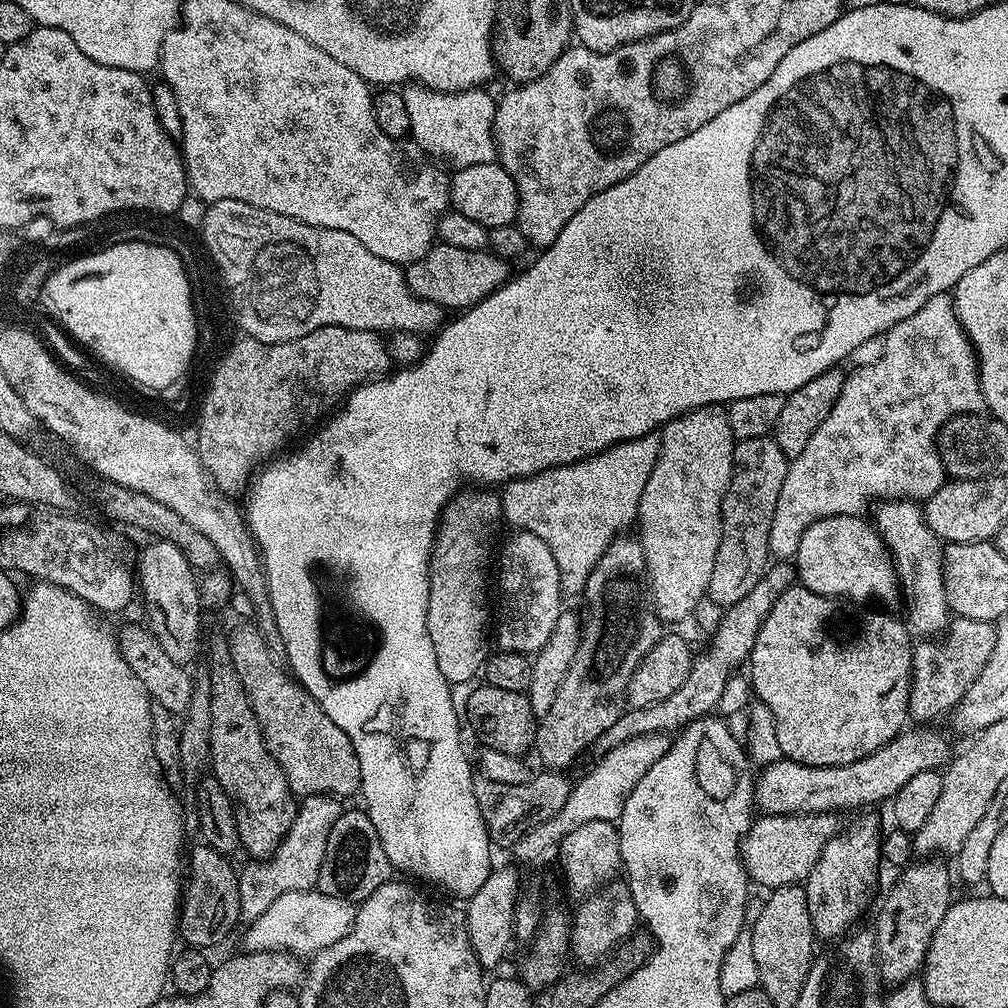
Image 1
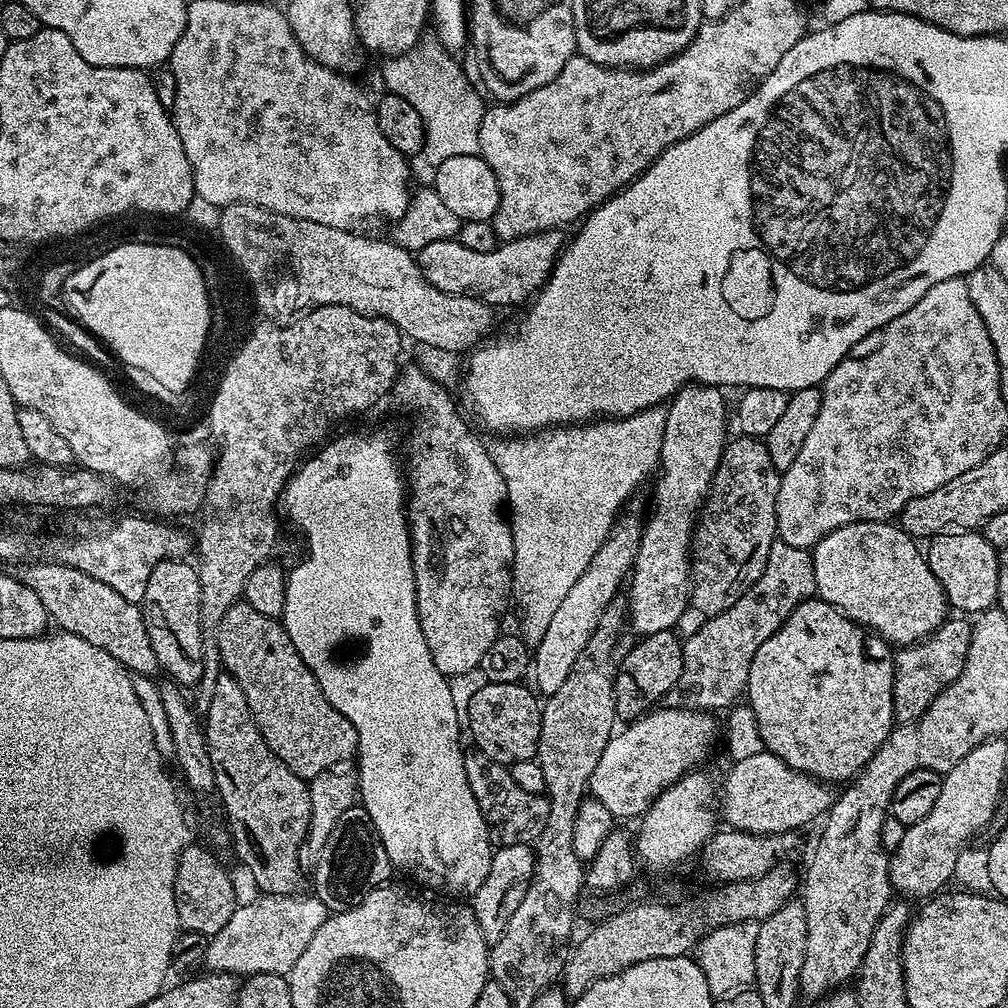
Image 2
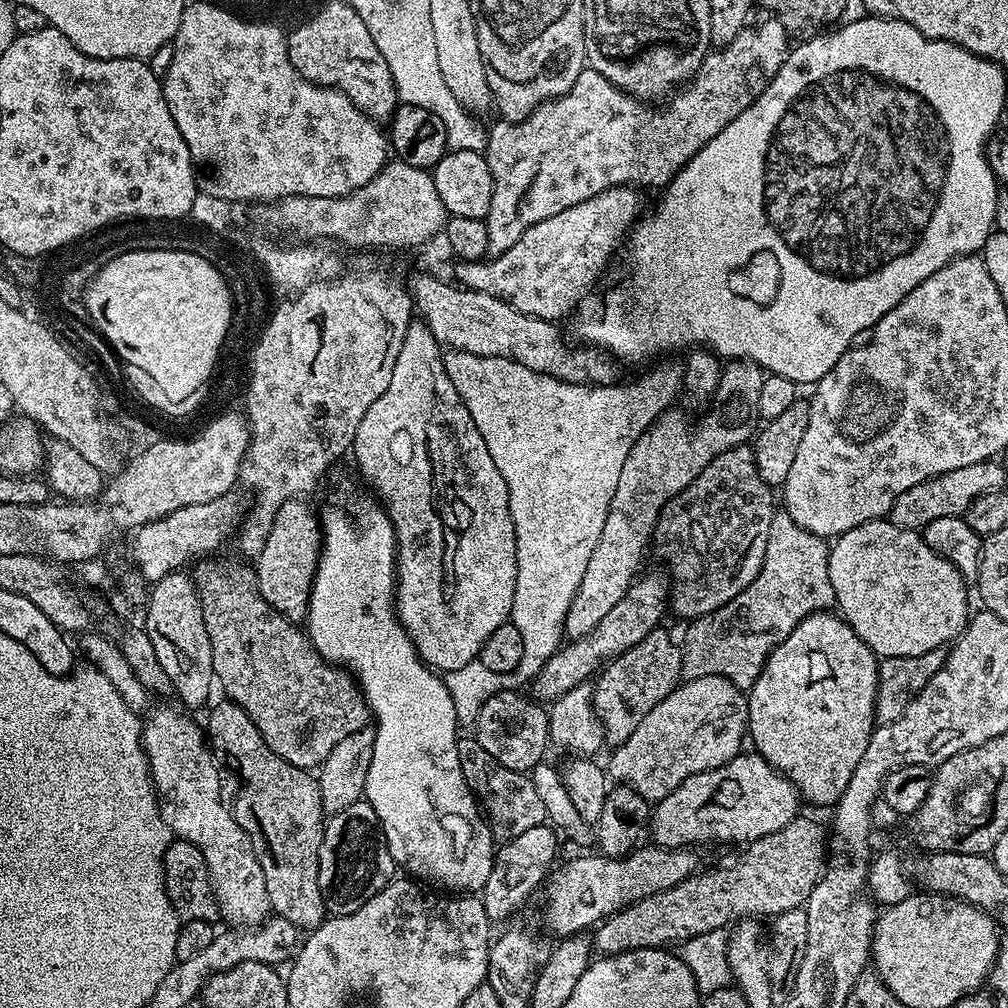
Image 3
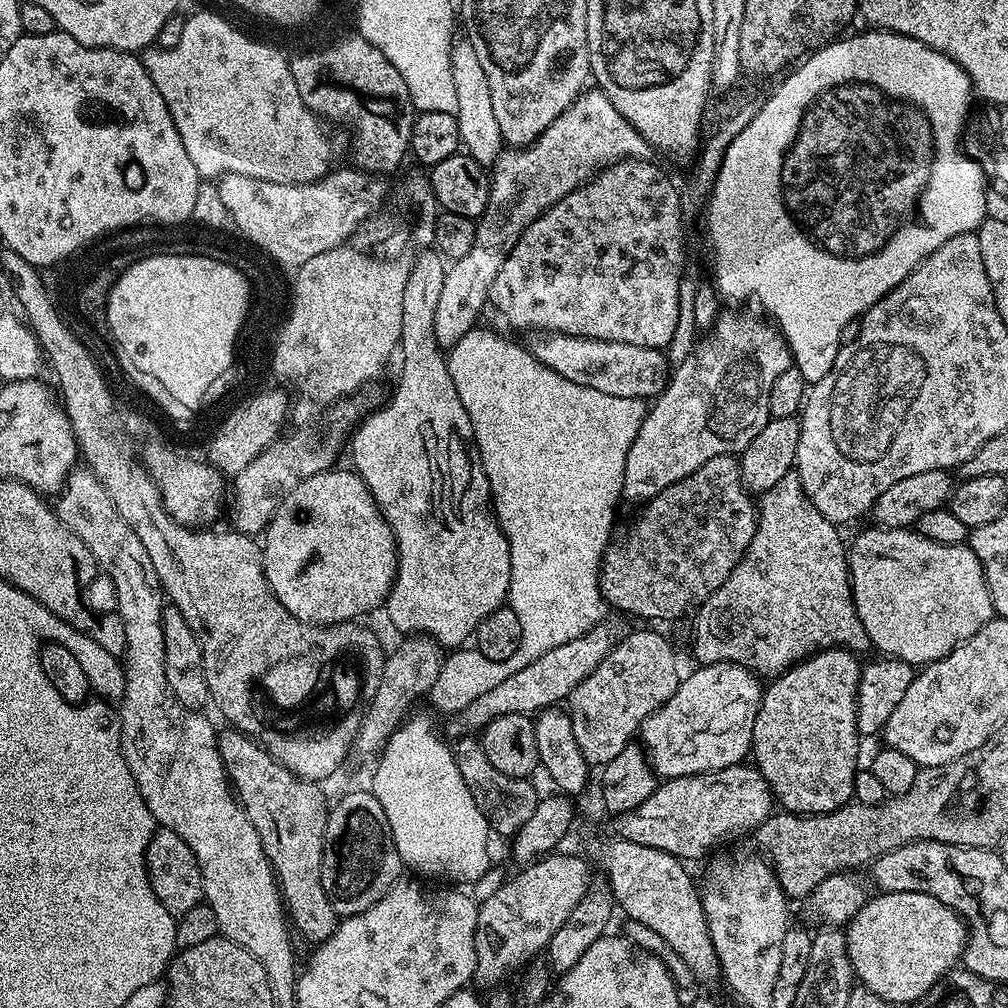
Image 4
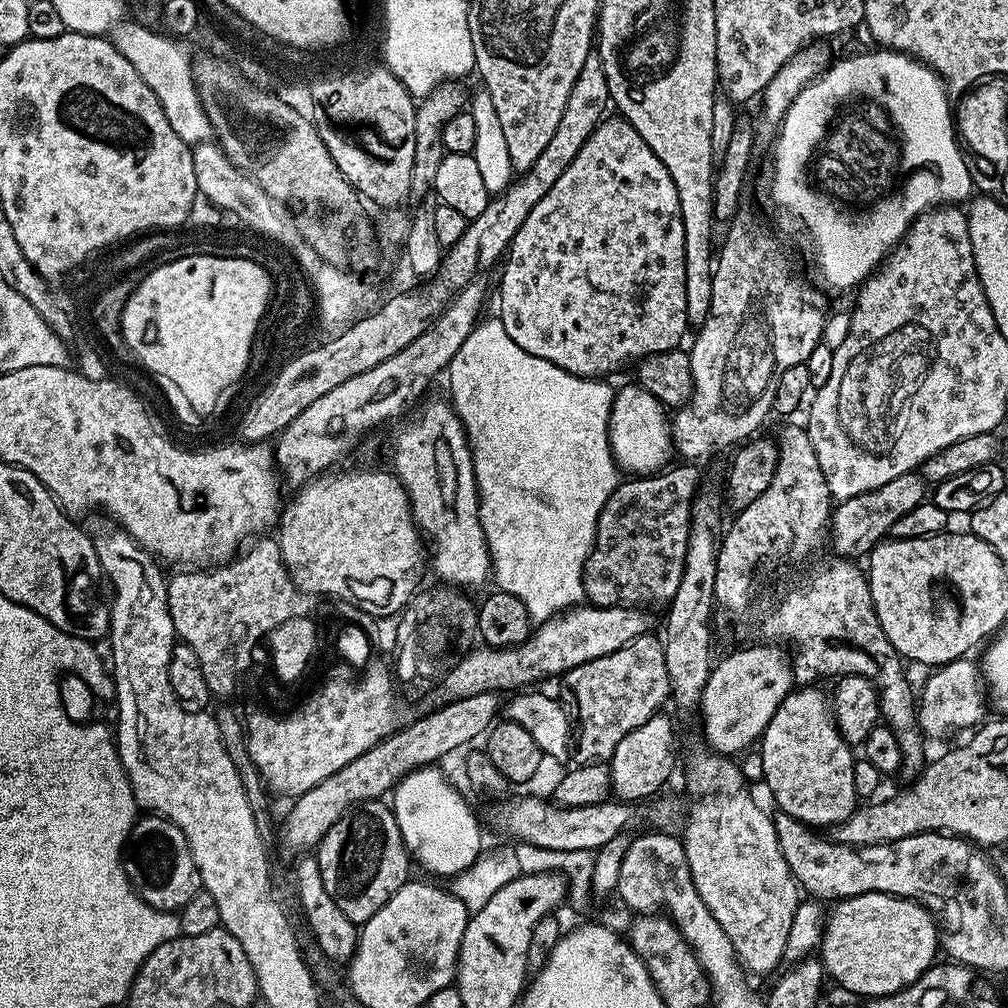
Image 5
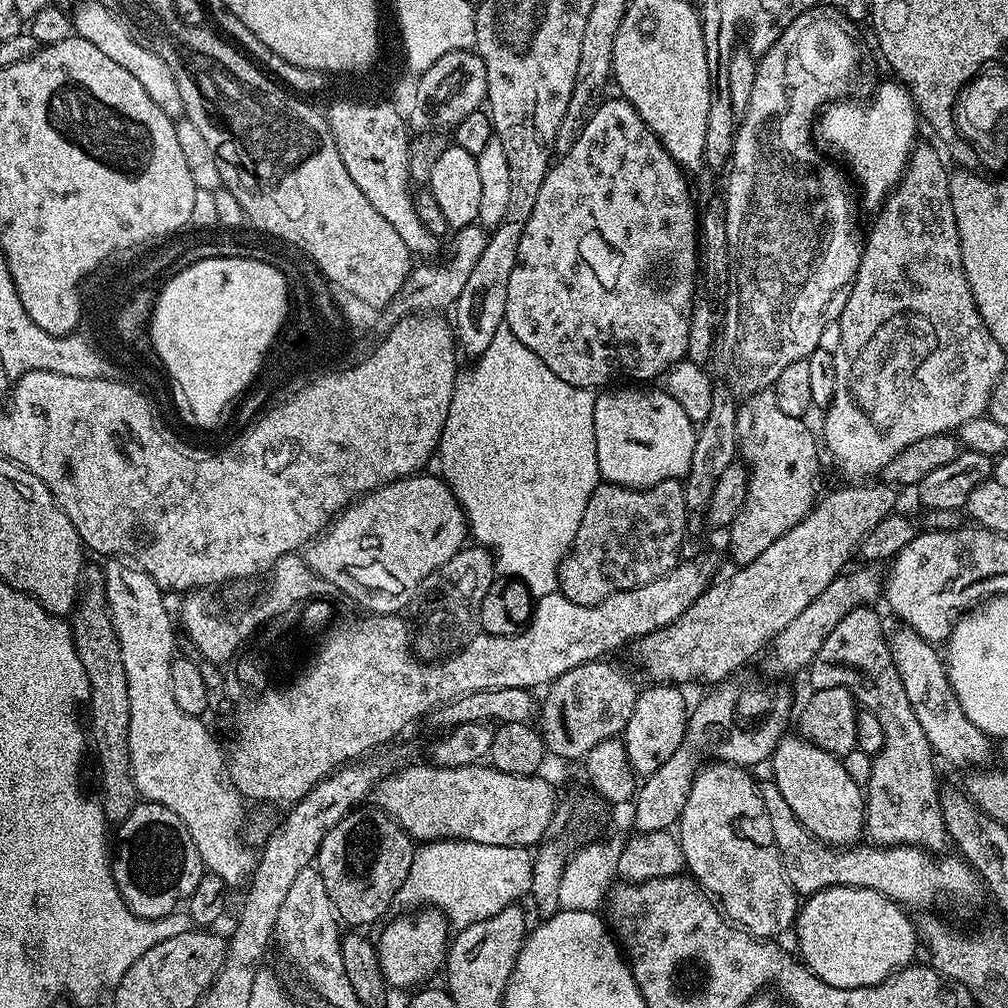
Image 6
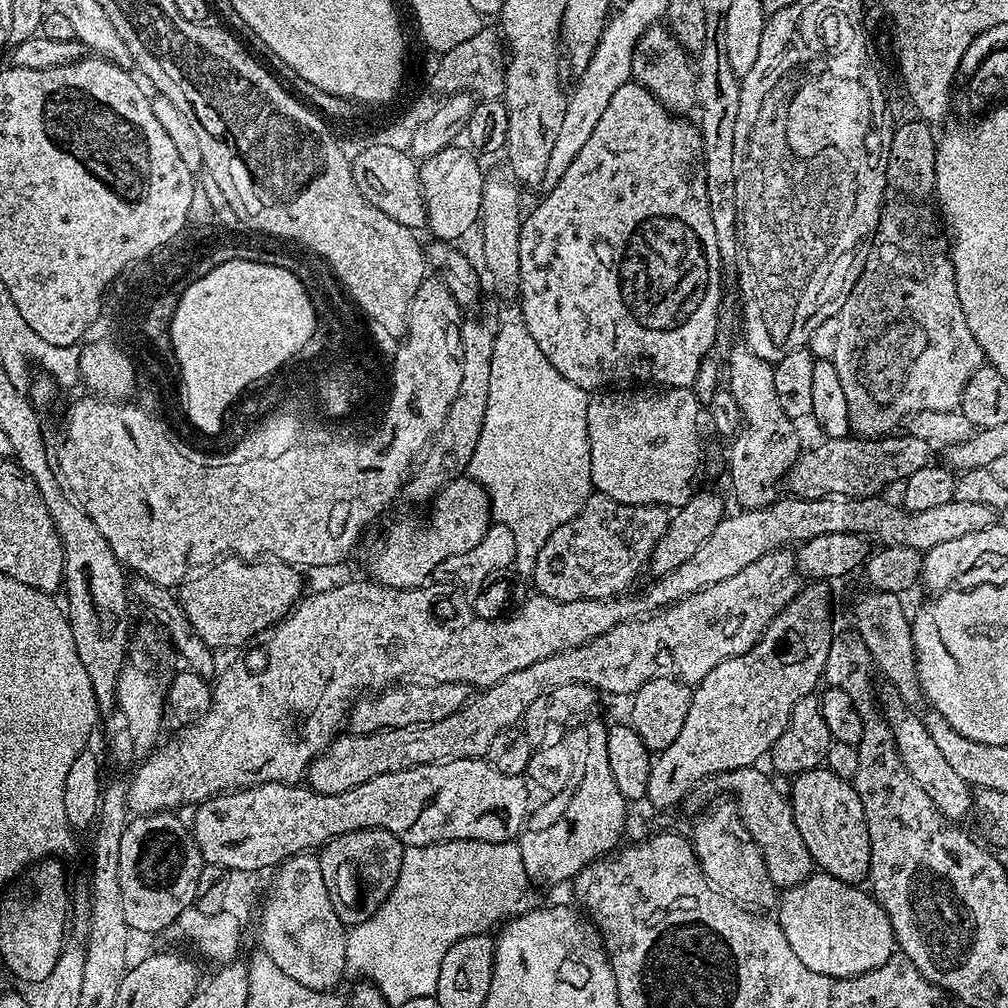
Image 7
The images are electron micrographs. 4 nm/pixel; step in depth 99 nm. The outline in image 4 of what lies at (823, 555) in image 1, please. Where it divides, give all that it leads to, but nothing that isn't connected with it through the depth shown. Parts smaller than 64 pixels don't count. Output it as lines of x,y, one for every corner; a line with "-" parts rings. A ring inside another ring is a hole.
871,527
866,529
853,544
851,541
850,547
847,549
848,576
852,580
852,597
854,598
854,606
858,610
858,618
862,622
862,626
866,626
871,647
873,649
877,648
880,651
877,653
894,660
904,660
913,666
932,664
935,660
940,660
946,654
953,652
959,644
966,642
974,634
978,634
978,630
982,630
982,626
986,626
986,622
994,619
990,590
984,577
984,567
982,566
982,562
974,554
974,550
968,547
967,543
943,544
937,540
926,538
922,533
912,528

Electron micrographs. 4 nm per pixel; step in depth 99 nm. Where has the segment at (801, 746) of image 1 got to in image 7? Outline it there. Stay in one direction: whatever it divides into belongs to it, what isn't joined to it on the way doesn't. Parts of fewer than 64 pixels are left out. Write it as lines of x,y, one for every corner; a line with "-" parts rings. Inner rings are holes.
827,766
811,768
791,781
790,803
798,834
802,834
806,850
810,850
813,865
845,884
859,885
860,879
869,875
872,851
866,814
851,783
838,778

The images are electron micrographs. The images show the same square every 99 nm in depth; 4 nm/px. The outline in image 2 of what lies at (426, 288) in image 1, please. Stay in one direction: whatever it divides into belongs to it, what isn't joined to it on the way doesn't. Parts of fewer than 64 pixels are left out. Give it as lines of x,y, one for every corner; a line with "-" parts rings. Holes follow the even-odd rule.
559,231
539,232
533,236
519,236
517,240
501,243
490,254
478,254
462,246
459,239
430,242
418,253
420,269
426,280
459,296
473,296
493,306
499,304
527,305
548,282
548,276
565,247
566,240

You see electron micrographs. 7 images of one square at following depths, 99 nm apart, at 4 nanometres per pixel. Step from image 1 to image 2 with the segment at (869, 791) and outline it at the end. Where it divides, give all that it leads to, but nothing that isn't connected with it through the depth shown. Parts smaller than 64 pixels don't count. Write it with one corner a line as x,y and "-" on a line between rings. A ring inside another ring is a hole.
767,750
743,758
731,767
724,776
724,788
722,784
718,792
718,808
729,829
763,836
796,832
816,819
819,821
832,807
834,792
825,781
794,770

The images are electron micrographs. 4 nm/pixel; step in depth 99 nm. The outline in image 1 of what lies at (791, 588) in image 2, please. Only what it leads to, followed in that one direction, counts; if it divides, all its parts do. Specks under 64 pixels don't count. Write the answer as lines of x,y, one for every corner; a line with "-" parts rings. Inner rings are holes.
776,562
769,567
758,586
746,594
737,604
729,604
723,609
720,621
716,623
714,631
711,633
712,641
708,644
708,649
704,653
697,655
692,662
690,675
687,676
686,682
670,698
666,698
661,704
646,706
645,708
628,708
598,738
595,747
601,753
609,752
614,746
622,746
622,742
630,742
639,736
645,736
651,732
664,734
676,734
688,727
693,720
698,720
702,716
707,716
713,711
712,708
724,696
724,691
728,688
728,675
739,666
740,663
747,661
752,654
754,638
758,638
758,630
770,614
774,602
784,591
794,584
794,568
788,562

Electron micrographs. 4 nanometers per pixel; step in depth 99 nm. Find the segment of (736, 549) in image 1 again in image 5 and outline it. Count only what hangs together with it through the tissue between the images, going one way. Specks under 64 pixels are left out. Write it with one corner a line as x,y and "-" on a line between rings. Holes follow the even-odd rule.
680,462
677,468
672,467
665,467
655,474
644,474
639,478
625,479
614,490
614,494
610,494
610,498
598,518
596,542
592,545
592,552
588,555
584,563
584,594
593,605
602,608
612,608
616,604
625,606
649,606
648,604
661,603
660,605
663,605
665,602
674,598
674,590
678,590
679,583
682,581
684,563
686,562
688,531
691,528
691,506
701,485
699,485
700,472
696,469
697,465
695,463

